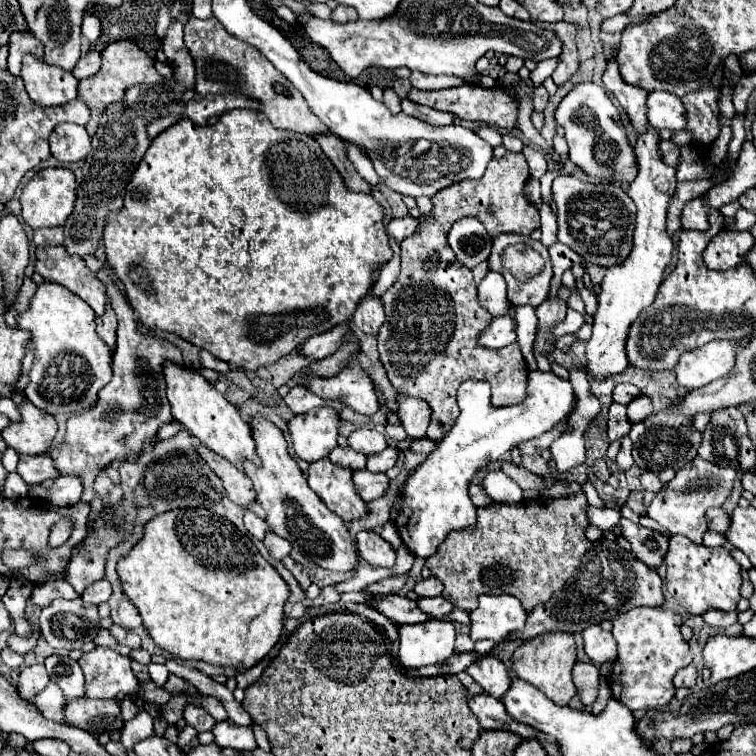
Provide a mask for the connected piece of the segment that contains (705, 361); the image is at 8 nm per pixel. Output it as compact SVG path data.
M748 338L742 342L710 342L692 352L684 352L674 366L678 384L686 390L698 390L712 380L724 378L734 368L736 348L746 344Z

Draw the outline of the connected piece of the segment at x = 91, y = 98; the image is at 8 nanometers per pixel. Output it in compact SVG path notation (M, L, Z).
M116 40L116 42L106 46L106 50L102 52L102 68L100 68L100 72L94 74L92 78L82 80L80 86L78 86L78 96L86 98L86 102L90 102L90 110L92 110L90 122L86 126L90 136L96 134L102 112L110 104L122 102L126 90L130 90L132 86L138 86L138 84L162 84L164 82L164 78L158 74L154 64L156 64L156 60L152 56L148 56L142 48L138 48L130 40Z

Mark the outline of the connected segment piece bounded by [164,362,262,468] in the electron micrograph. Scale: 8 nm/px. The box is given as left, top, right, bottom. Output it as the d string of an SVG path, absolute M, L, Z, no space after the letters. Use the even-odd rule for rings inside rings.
M166 362L164 378L166 378L166 394L172 406L172 414L180 424L184 424L192 432L192 436L196 436L206 448L214 450L218 456L232 462L236 468L242 468L246 460L254 462L254 466L262 464L262 460L256 454L252 428L240 418L238 408L232 406L218 390L214 390L214 386L200 372Z

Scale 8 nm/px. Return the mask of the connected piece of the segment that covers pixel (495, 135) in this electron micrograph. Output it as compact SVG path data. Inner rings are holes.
M480 126L476 132L480 134L480 138L482 138L482 140L490 142L494 148L502 144L502 134L498 132L498 128L492 128L492 126Z

